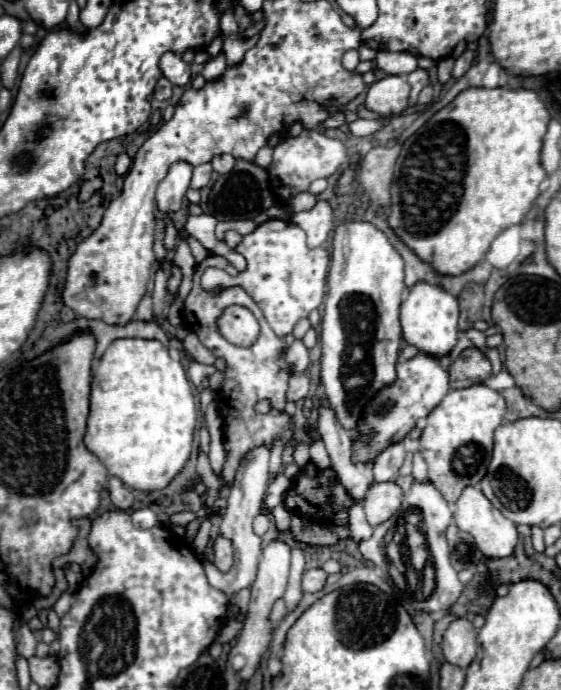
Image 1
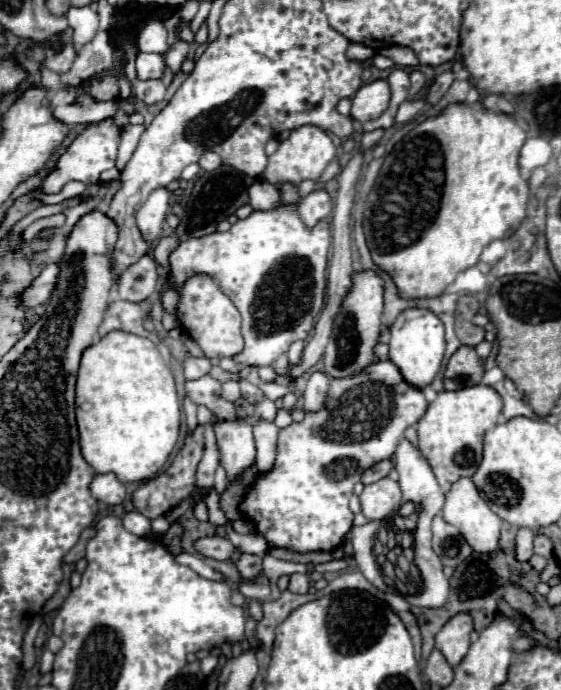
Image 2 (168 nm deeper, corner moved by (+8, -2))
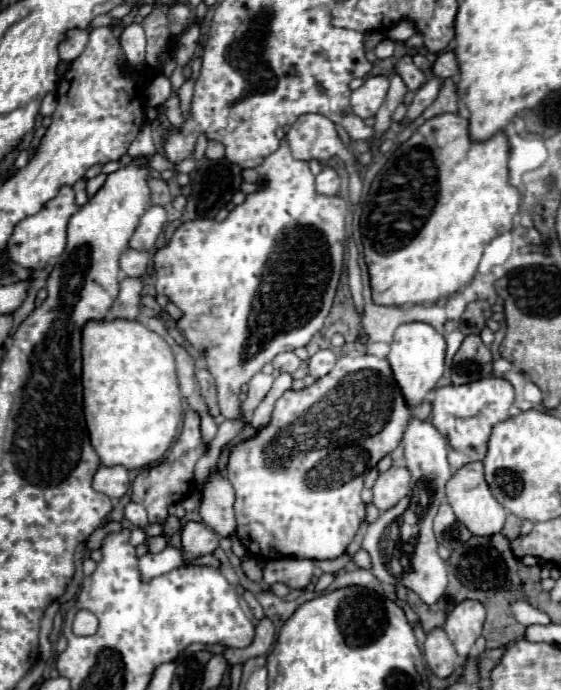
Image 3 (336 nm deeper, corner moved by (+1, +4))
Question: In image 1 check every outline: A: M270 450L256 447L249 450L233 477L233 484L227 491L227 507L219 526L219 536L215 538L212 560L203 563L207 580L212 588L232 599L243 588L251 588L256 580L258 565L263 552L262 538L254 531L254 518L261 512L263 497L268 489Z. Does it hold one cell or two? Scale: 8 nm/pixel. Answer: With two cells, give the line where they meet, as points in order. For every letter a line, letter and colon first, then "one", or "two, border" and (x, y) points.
A: two, border (219, 536), (222, 535), (231, 544), (232, 564), (228, 571), (222, 572), (212, 560)

